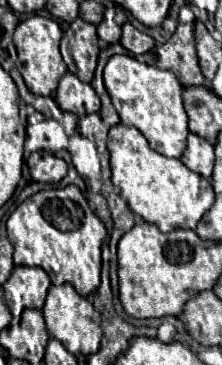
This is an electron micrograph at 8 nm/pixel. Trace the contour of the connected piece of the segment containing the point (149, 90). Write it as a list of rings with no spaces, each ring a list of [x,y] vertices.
[[[114,55],[104,67],[104,85],[124,125],[136,127],[156,153],[182,157],[188,137],[188,115],[182,107],[182,85],[172,71],[140,63],[130,55]]]

